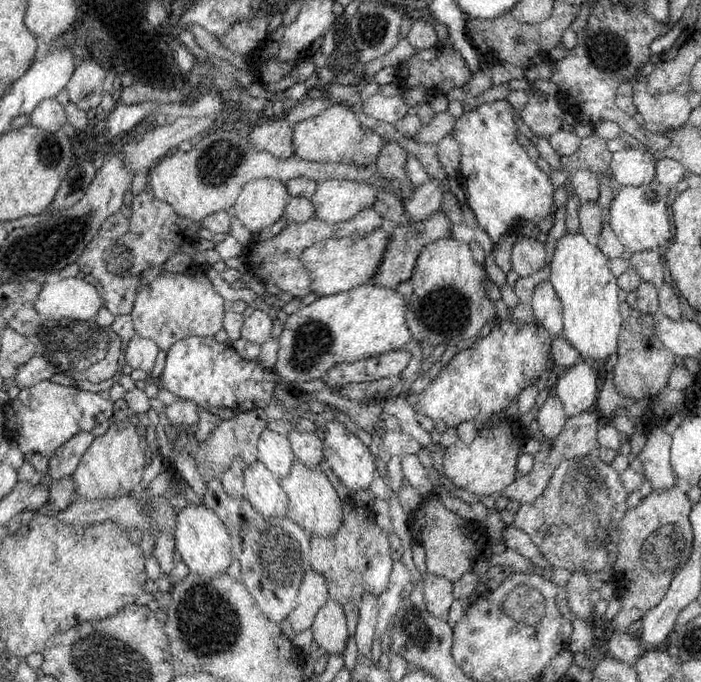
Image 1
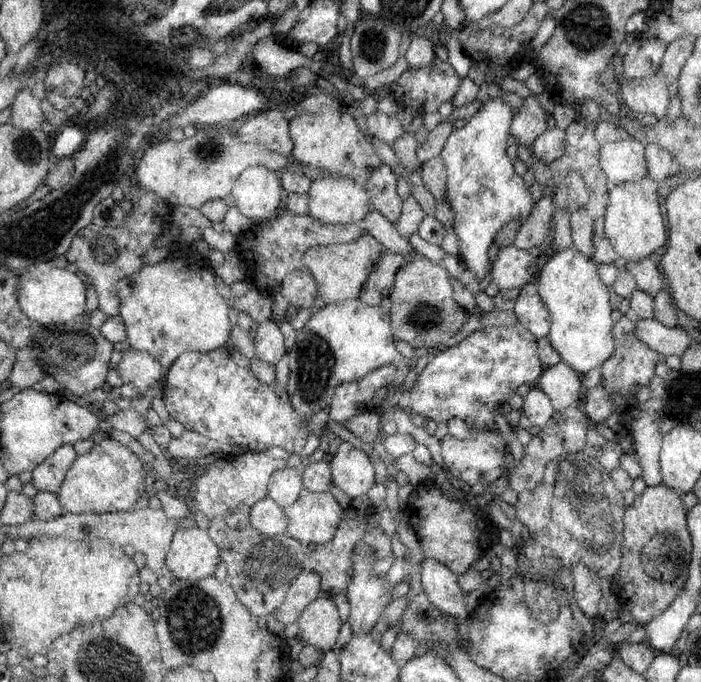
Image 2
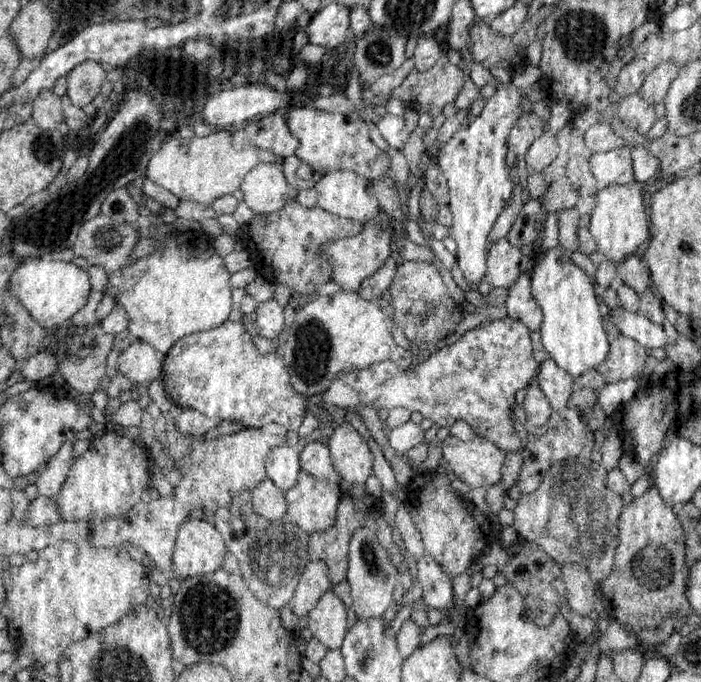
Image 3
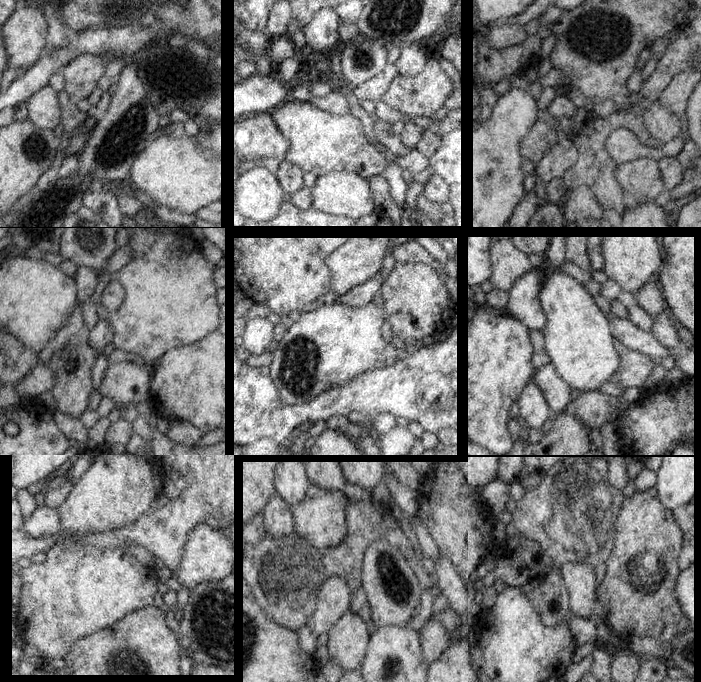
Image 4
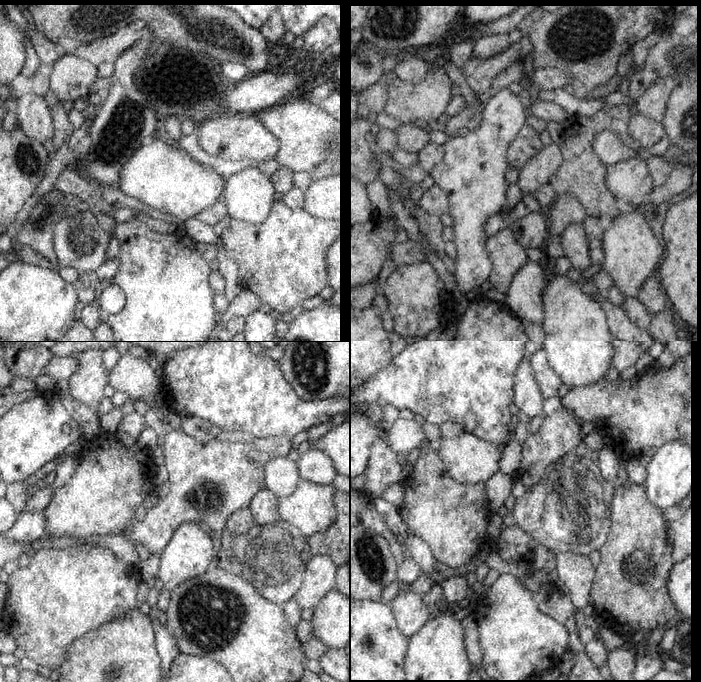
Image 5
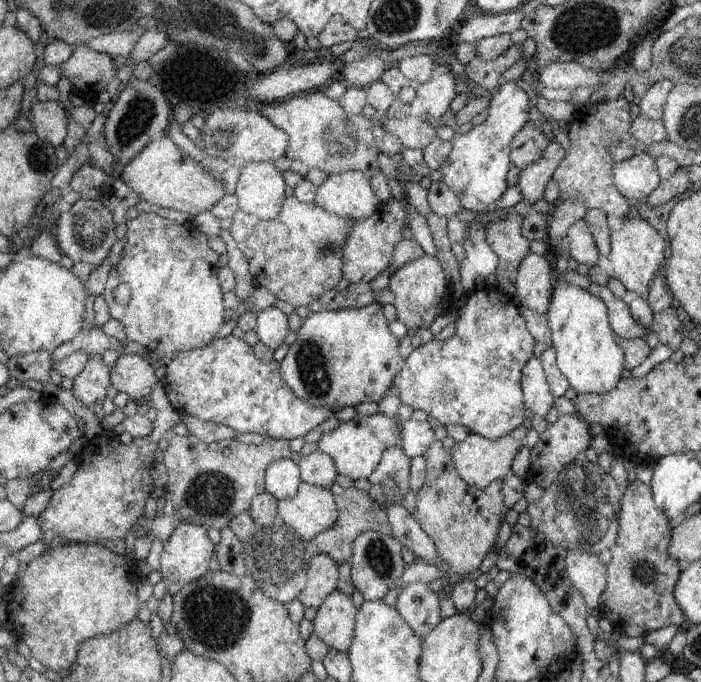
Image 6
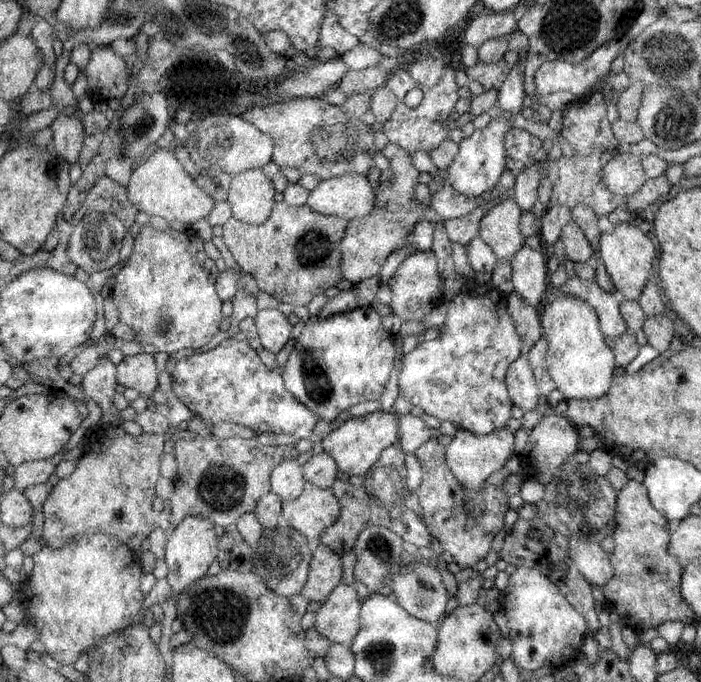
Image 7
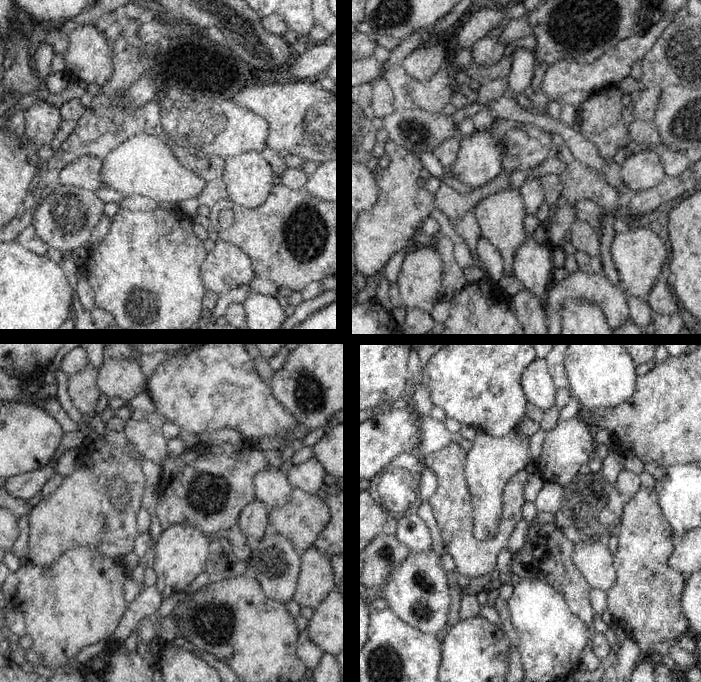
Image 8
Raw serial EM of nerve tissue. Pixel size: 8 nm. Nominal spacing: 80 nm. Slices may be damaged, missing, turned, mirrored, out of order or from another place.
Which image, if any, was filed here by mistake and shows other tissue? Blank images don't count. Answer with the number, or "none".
none

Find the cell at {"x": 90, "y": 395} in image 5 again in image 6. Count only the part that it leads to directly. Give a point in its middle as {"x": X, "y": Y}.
{"x": 90, "y": 387}

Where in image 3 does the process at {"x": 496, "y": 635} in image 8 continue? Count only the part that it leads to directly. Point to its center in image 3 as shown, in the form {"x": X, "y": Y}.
{"x": 431, "y": 676}

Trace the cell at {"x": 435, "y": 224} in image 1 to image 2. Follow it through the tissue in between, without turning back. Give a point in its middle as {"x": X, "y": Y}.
{"x": 380, "y": 285}

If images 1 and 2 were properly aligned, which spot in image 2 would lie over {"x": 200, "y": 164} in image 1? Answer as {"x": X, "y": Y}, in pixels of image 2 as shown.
{"x": 193, "y": 153}

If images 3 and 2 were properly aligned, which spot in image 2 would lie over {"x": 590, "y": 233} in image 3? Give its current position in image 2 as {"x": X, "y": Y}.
{"x": 605, "y": 238}

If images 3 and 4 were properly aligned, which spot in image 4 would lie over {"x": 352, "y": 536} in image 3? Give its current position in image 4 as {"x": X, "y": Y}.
{"x": 368, "y": 550}

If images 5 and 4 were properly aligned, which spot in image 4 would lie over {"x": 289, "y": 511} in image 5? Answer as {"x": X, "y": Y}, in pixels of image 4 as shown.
{"x": 301, "y": 525}

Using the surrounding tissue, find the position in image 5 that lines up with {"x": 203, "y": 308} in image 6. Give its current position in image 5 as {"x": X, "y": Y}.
{"x": 192, "y": 313}

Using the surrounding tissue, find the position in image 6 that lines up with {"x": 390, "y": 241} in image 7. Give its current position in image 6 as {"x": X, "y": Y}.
{"x": 393, "y": 242}

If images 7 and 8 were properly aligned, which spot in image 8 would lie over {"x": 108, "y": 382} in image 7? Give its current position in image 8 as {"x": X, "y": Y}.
{"x": 92, "y": 389}

